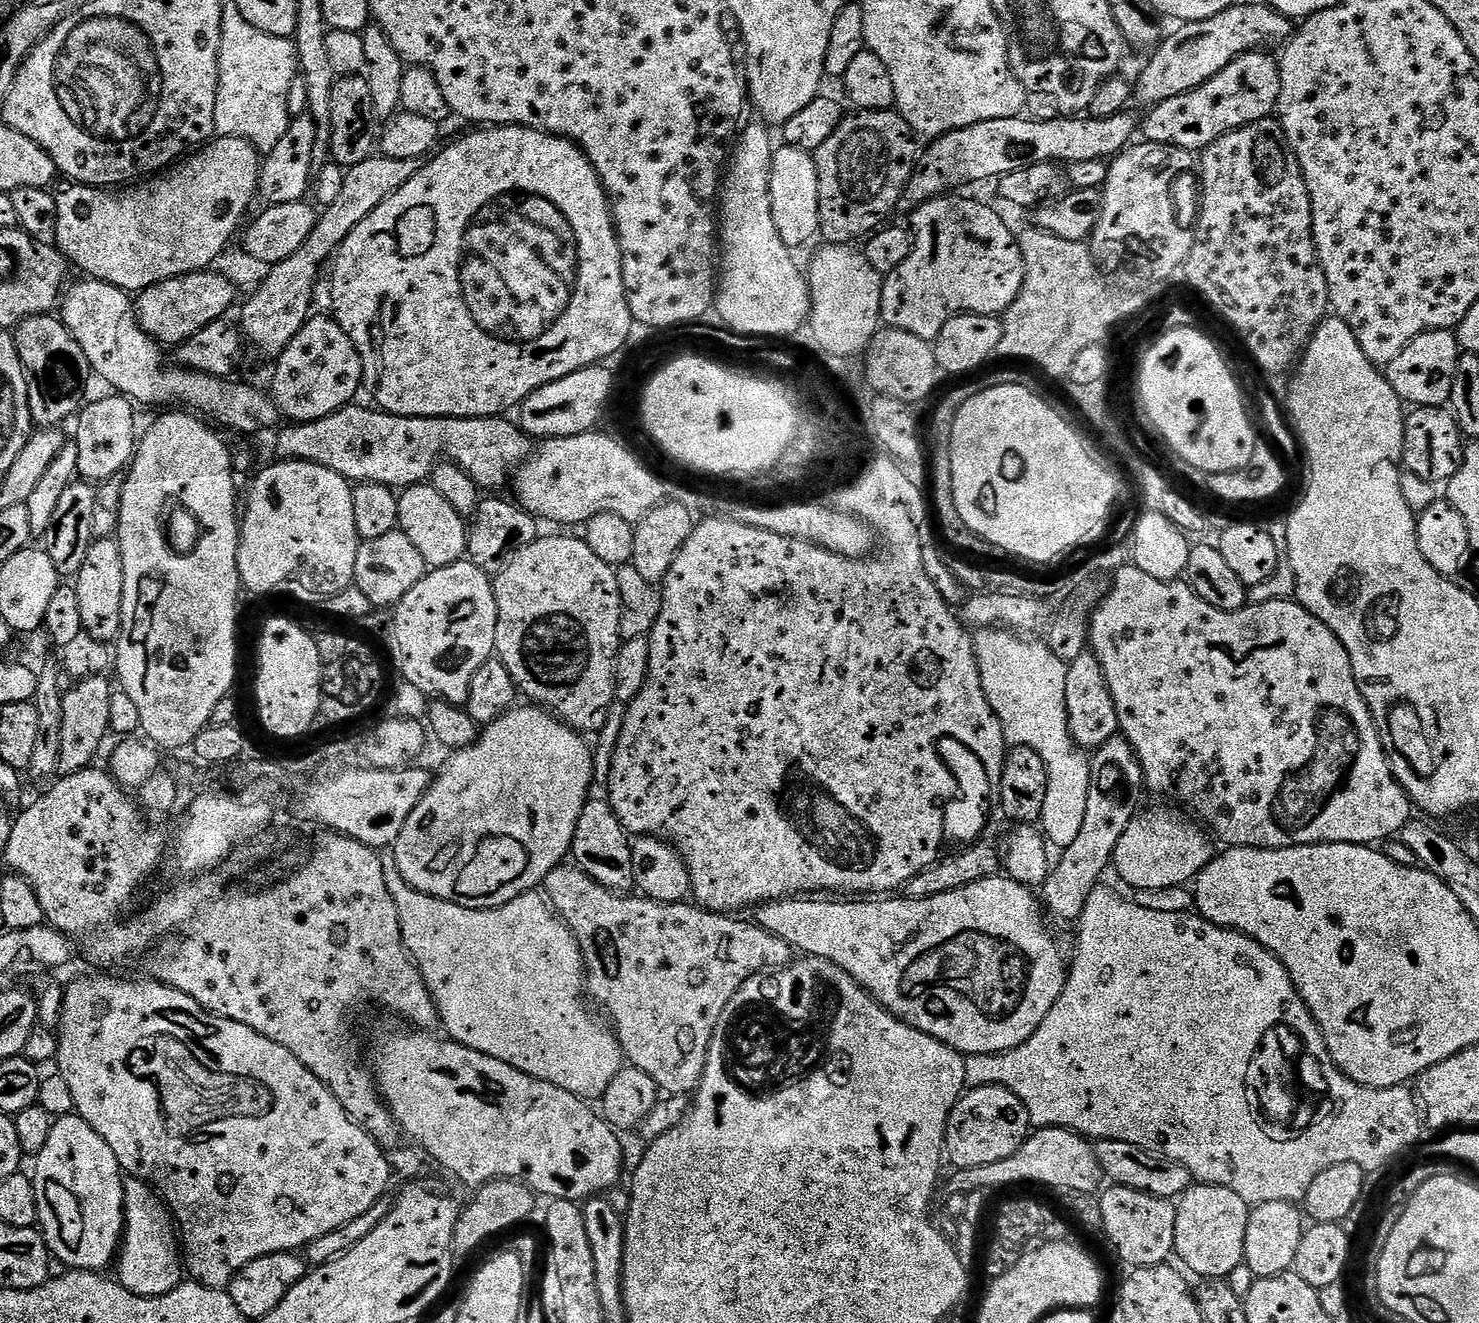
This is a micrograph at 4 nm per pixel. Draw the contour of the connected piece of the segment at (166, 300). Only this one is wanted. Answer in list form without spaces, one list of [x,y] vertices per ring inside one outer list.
[[[212,270],[192,272],[161,284],[145,288],[135,301],[136,317],[146,334],[161,345],[179,346],[186,338],[198,334],[202,326],[221,319],[236,300],[238,288]]]

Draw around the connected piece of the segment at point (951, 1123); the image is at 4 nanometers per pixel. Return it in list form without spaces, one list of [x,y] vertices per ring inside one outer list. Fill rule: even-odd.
[[[987,1084],[965,1091],[948,1115],[944,1135],[947,1159],[952,1159],[953,1169],[1002,1162],[1022,1147],[1030,1135],[1031,1124],[1032,1119],[1022,1098],[1002,1085]]]

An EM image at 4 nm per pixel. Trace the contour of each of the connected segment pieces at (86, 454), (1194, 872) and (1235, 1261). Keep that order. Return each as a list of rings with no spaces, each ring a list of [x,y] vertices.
[[[108,395],[112,396],[104,396],[93,404],[85,403],[74,420],[74,442],[78,446],[78,476],[79,479],[89,482],[103,482],[111,476],[120,476],[131,465],[132,457],[136,454],[137,409],[127,396]]]
[[[1141,811],[1130,826],[1126,826],[1126,834],[1118,838],[1118,846],[1112,855],[1114,872],[1116,868],[1117,874],[1132,890],[1142,892],[1161,892],[1195,881],[1214,855],[1209,833],[1199,823],[1196,824],[1172,812]]]
[[[1193,1183],[1192,1187],[1178,1197],[1176,1204],[1174,1242],[1175,1255],[1180,1256],[1181,1260],[1179,1263],[1193,1277],[1194,1275],[1208,1276],[1204,1278],[1212,1282],[1228,1278],[1236,1267],[1239,1269],[1244,1263],[1246,1222],[1249,1211],[1250,1205],[1242,1198],[1238,1198],[1234,1190],[1217,1184]]]

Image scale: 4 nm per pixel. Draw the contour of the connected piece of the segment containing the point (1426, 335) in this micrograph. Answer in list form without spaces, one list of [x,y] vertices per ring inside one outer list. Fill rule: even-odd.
[[[1455,331],[1424,332],[1418,338],[1411,340],[1386,366],[1386,375],[1390,386],[1394,386],[1396,393],[1405,405],[1418,408],[1442,408],[1452,399],[1454,374],[1458,370],[1458,362],[1462,349],[1456,340]]]

